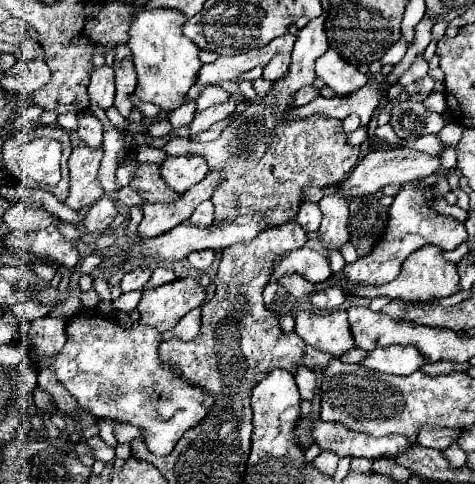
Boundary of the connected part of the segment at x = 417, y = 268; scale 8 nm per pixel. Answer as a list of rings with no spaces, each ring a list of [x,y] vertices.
[[[423,246],[421,250],[413,252],[401,266],[401,274],[383,286],[367,286],[367,284],[353,284],[349,282],[341,272],[333,274],[326,281],[318,283],[318,291],[323,289],[325,282],[331,282],[335,286],[345,288],[347,292],[355,296],[365,296],[365,298],[377,298],[377,296],[387,296],[387,298],[399,298],[399,300],[411,300],[411,302],[423,302],[429,298],[443,298],[459,292],[459,274],[457,274],[457,264],[449,262],[443,258],[443,250],[439,246]]]

